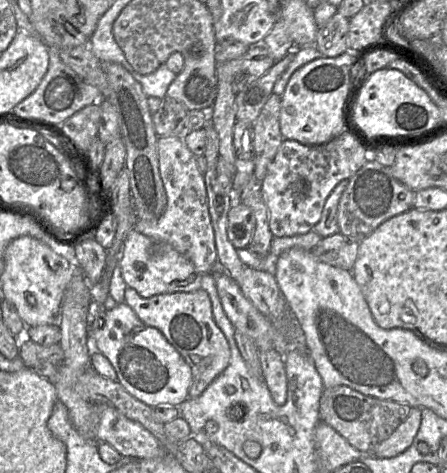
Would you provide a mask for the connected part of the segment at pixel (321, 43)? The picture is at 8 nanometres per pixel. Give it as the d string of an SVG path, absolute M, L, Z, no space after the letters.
M339 12L334 14L322 27L318 27L315 46L323 57L336 57L348 50L349 19Z

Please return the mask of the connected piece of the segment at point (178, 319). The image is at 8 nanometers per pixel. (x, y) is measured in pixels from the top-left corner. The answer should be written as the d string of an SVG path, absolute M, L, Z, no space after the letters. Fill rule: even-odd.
M126 287L124 299L137 317L145 325L158 329L189 364L192 370L190 397L201 395L229 365L229 343L213 318L211 300L204 289L143 298L133 288Z

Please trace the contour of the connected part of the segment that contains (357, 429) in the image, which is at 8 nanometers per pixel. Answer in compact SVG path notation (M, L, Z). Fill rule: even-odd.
M345 385L324 389L319 405L320 421L330 425L361 452L370 452L389 438L405 421L410 410L407 404L367 396Z

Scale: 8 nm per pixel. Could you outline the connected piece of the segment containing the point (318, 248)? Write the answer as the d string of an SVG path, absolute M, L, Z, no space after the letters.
M336 233L323 237L310 251L322 262L351 271L357 259L359 242Z

